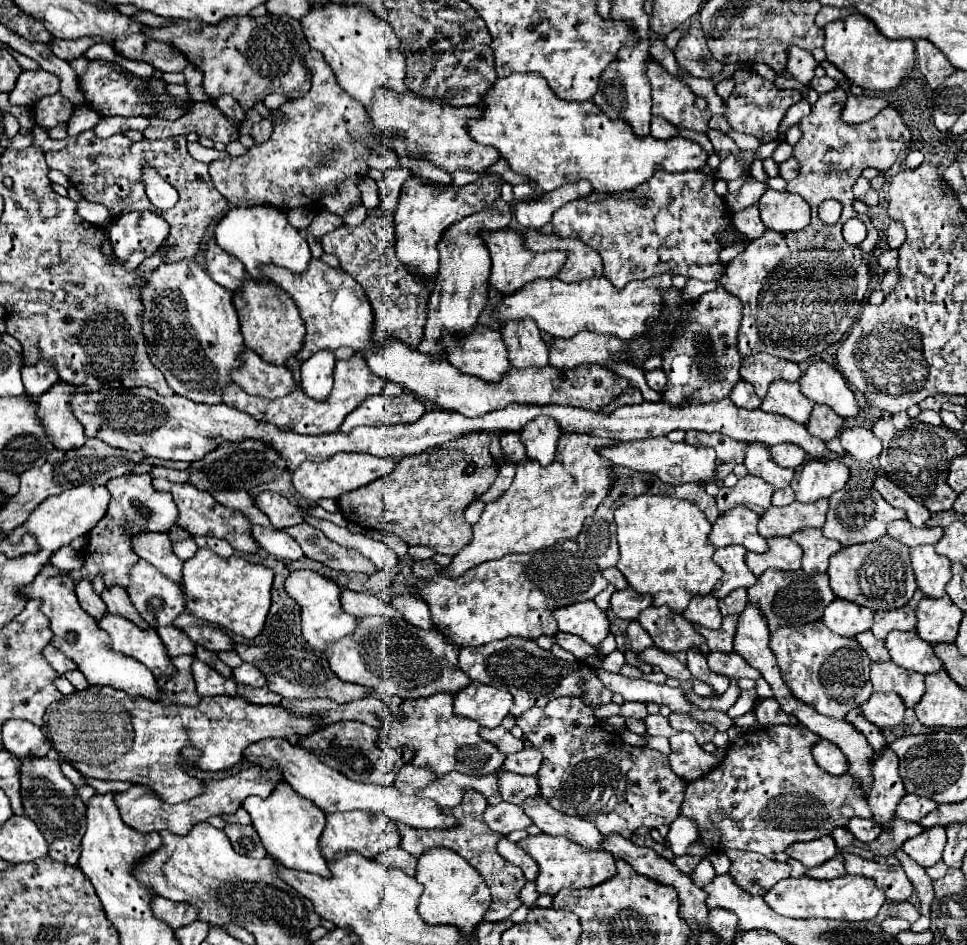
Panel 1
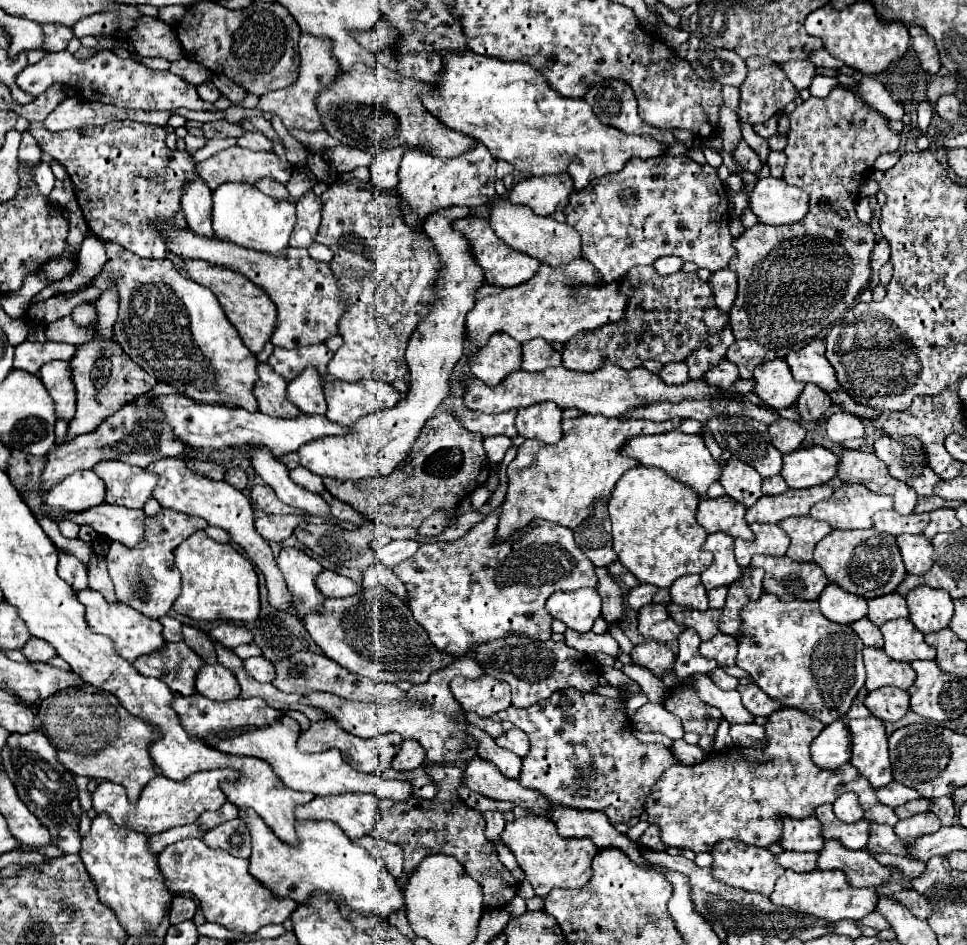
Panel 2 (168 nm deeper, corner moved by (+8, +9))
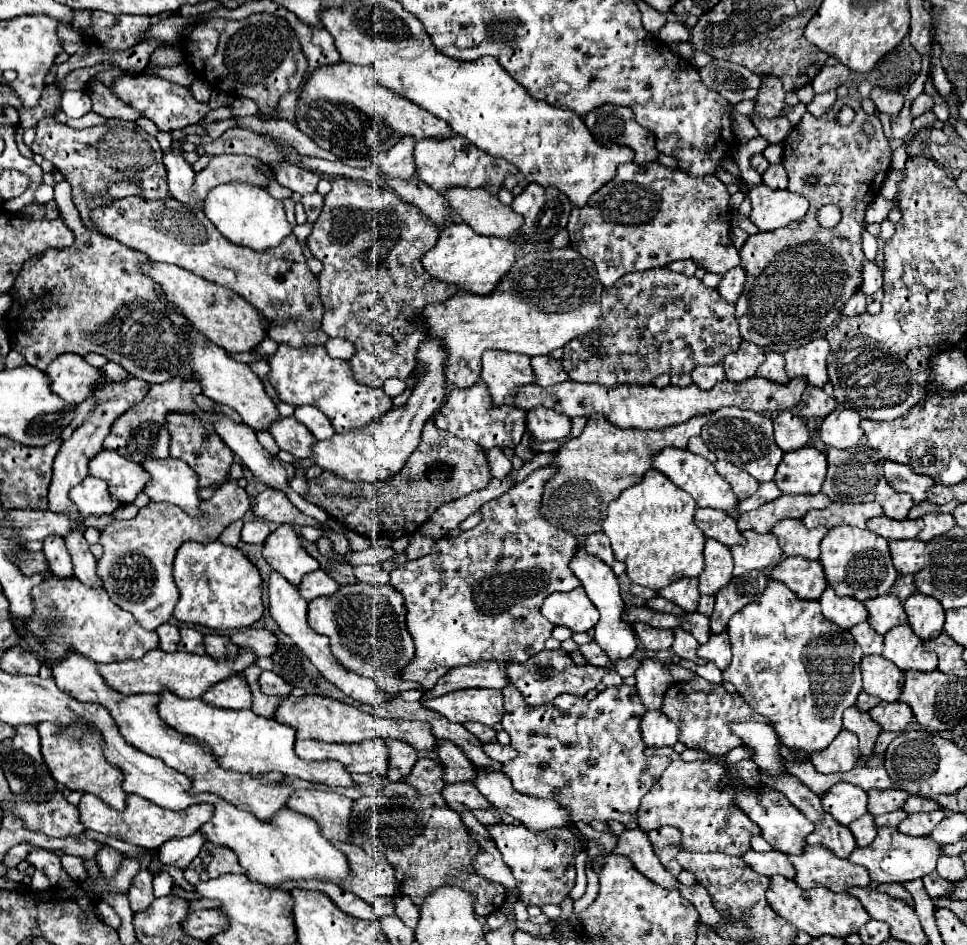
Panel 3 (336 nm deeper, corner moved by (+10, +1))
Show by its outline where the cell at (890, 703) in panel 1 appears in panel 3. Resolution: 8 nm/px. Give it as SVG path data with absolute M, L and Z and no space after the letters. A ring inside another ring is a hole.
M882 702L870 710L870 716L886 732L904 732L912 720L912 710L904 702Z

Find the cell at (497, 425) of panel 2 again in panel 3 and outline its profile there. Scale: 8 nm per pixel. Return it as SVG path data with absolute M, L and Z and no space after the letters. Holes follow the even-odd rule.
M478 380L476 386L468 390L460 390L460 388L450 390L438 414L434 416L434 422L438 428L448 430L458 438L470 438L476 444L480 444L484 450L488 450L494 446L516 448L526 430L524 418L526 418L524 410L510 408L510 406L496 406L492 402L492 396L488 394L488 386L484 386L484 382Z

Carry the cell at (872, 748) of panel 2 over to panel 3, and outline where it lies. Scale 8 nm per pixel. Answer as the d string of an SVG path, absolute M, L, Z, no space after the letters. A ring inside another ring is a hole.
M850 706L848 710L844 710L844 728L858 736L862 756L872 754L872 748L880 734L880 726L876 726L876 722L872 722L868 712L860 712L856 706Z

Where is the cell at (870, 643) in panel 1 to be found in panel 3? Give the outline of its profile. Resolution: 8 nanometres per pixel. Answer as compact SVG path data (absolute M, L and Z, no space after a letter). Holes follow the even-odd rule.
M860 622L852 626L850 634L860 644L864 654L882 654L882 636L876 634L876 630L872 630L868 622Z

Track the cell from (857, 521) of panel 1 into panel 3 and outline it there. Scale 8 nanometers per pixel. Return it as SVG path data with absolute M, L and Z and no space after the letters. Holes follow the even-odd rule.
M834 502L824 510L810 510L802 522L808 528L816 528L816 526L838 526L838 524L848 524L848 526L856 526L856 528L866 528L866 520L880 516L882 508L876 502L866 502L866 504L842 504L842 502Z

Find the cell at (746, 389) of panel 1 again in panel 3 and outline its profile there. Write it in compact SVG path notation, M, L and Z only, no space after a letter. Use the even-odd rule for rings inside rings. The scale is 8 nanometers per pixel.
M716 364L716 366L698 366L692 372L692 378L694 378L696 386L700 386L702 390L710 390L718 382L724 382L726 374L724 374L724 368L720 364Z

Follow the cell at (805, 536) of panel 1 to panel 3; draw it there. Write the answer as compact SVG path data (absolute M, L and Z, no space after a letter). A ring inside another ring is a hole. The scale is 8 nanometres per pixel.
M780 520L772 534L776 536L784 558L788 556L802 556L808 560L820 558L820 542L828 530L824 526L808 530L802 520Z

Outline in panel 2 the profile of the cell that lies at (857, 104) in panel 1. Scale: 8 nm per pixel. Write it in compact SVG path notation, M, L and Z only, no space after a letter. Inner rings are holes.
M864 76L856 84L856 88L868 106L872 106L874 110L878 110L880 114L884 114L890 120L902 120L902 116L904 116L902 106L890 98L888 90L878 80L874 80L872 76Z

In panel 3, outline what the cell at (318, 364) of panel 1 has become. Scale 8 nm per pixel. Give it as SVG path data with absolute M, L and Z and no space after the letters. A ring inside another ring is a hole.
M298 406L296 412L294 412L294 418L304 424L318 440L328 440L332 438L336 432L330 424L330 420L316 408L310 408L310 406Z

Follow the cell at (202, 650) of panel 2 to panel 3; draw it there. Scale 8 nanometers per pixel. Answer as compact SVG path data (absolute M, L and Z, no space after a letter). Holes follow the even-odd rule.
M180 628L180 644L178 644L178 650L180 652L192 652L192 654L204 654L204 642L202 642L202 634L194 628Z

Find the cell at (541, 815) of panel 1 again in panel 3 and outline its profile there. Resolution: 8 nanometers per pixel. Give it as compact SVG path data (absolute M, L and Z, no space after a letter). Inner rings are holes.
M438 740L436 754L444 766L444 782L468 782L474 778L474 764L452 742Z

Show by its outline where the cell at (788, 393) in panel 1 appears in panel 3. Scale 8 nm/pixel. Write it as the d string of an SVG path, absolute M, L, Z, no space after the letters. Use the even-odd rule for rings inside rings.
M768 352L764 364L758 368L758 376L770 378L774 382L788 382L788 374L784 370L784 356L778 352Z

